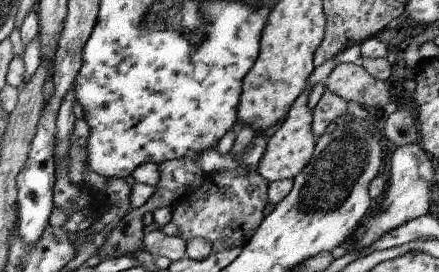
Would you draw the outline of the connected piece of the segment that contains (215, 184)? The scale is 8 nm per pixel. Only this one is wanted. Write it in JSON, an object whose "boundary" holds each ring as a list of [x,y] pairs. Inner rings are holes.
{"boundary":[[[241,165],[233,167],[231,171],[223,171],[219,174],[210,175],[207,182],[194,190],[190,195],[183,197],[172,207],[172,222],[179,230],[179,237],[183,237],[186,242],[189,238],[201,237],[207,239],[212,244],[212,250],[222,251],[229,247],[243,247],[254,235],[257,227],[263,222],[265,216],[265,206],[268,204],[268,180],[265,180],[257,171],[255,166]]]}

